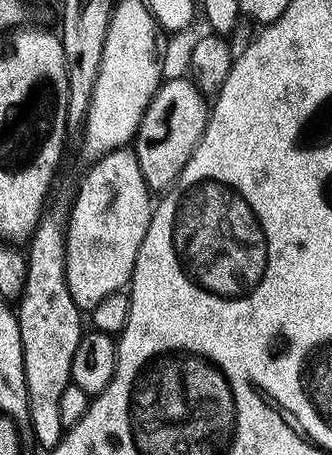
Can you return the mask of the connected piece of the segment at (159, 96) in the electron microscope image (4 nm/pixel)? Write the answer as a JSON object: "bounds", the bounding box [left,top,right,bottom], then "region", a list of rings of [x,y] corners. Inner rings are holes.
{"bounds":[133,78,209,193],"region":[[[190,78],[163,81],[148,103],[139,131],[133,140],[133,150],[141,173],[152,192],[163,193],[175,184],[175,178],[185,169],[189,157],[197,149],[207,128],[209,99]]]}

